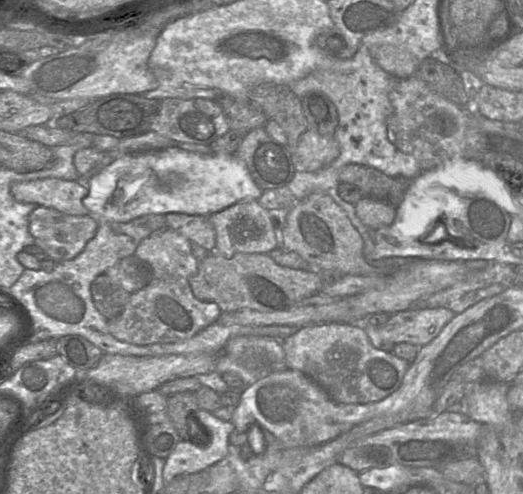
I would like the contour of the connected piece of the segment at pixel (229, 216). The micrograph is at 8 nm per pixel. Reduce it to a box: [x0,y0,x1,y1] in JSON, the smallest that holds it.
[209,201,277,257]

